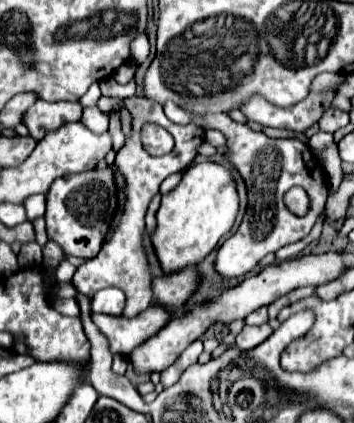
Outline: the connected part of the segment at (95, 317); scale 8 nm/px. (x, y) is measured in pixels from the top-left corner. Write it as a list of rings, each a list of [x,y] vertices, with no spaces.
[[[148,307],[134,319],[102,315],[102,313],[92,313],[90,317],[94,325],[100,329],[100,333],[106,335],[110,353],[112,355],[118,353],[124,357],[128,357],[138,345],[156,335],[170,321],[166,309],[154,309],[154,307]]]

